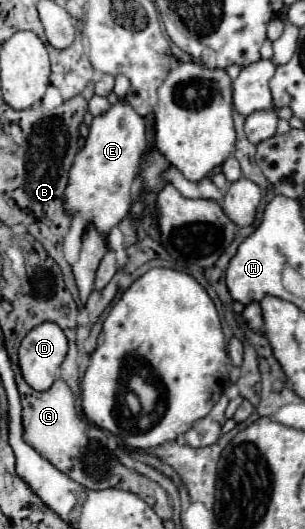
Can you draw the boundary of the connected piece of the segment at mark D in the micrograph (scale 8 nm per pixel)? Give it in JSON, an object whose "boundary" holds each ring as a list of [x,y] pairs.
{"boundary":[[[39,324],[33,328],[19,348],[19,366],[25,382],[33,390],[47,390],[59,374],[59,366],[67,356],[67,338],[57,324]]]}

